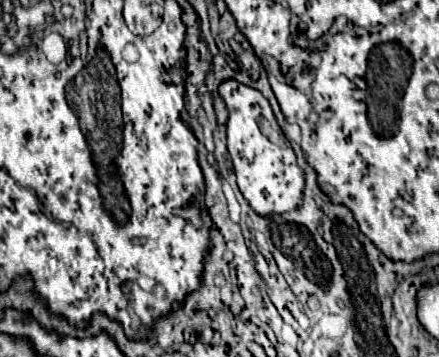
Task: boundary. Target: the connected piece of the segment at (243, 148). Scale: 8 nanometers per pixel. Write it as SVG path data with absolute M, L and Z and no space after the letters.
M235 80L221 83L218 92L229 110L227 148L237 174L237 186L249 206L261 218L297 210L305 190L305 174L299 168L297 156L281 132L267 98Z

